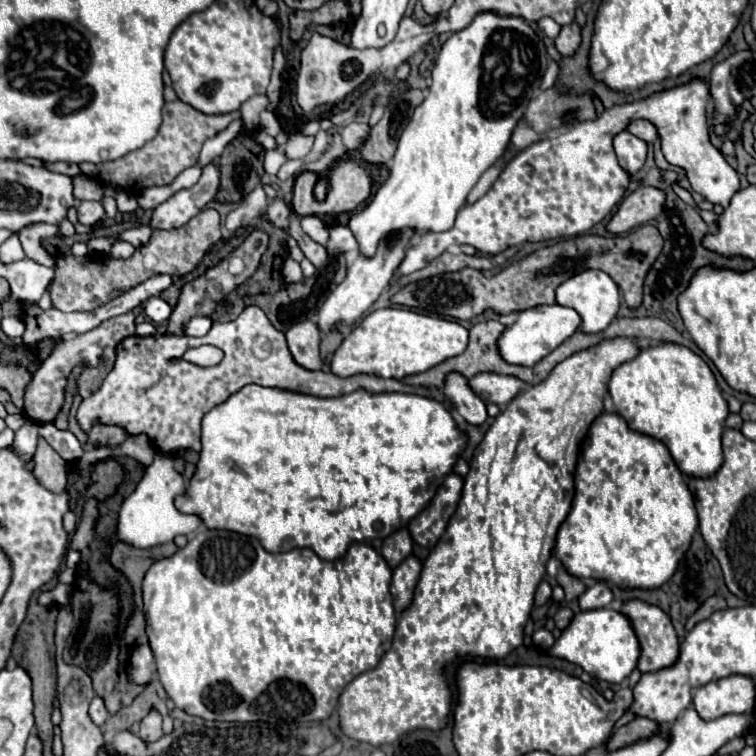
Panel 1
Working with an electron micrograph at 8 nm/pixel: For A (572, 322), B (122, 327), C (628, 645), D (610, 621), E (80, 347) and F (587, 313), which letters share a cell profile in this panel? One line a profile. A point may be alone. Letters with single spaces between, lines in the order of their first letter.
A
B E
C D
F

